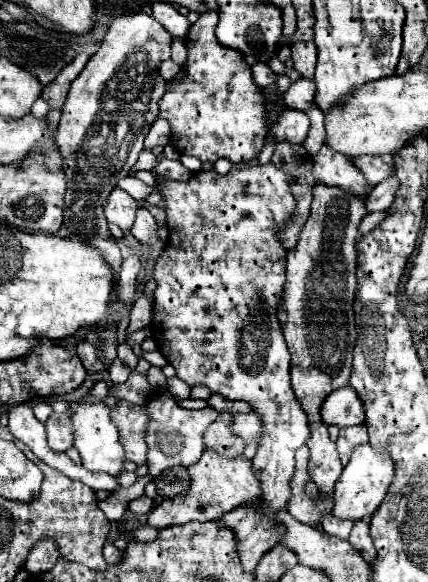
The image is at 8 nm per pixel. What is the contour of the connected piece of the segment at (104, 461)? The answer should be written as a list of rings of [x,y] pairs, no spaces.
[[[81,398],[77,402],[69,404],[69,410],[75,412],[71,416],[73,422],[73,446],[81,454],[81,462],[87,470],[91,472],[105,472],[111,476],[117,476],[123,472],[123,460],[125,460],[125,450],[119,442],[119,432],[117,426],[111,422],[109,408],[103,402],[89,402],[87,398]]]

